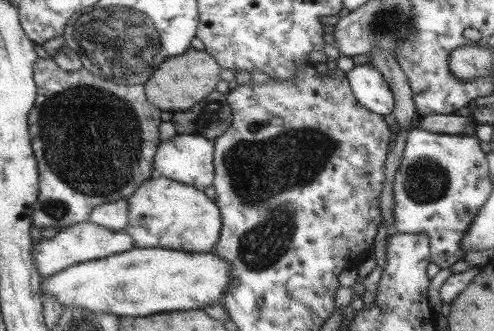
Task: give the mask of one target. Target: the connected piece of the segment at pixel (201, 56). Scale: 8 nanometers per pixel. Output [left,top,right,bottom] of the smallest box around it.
[146,49,219,112]

